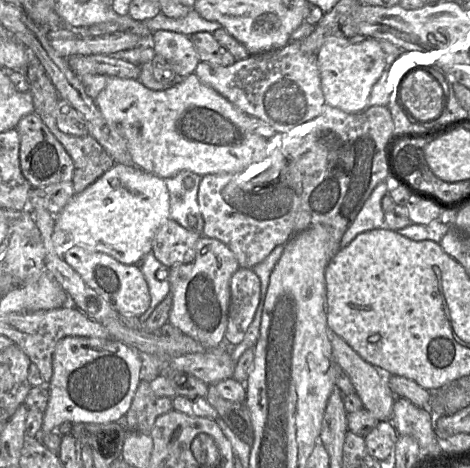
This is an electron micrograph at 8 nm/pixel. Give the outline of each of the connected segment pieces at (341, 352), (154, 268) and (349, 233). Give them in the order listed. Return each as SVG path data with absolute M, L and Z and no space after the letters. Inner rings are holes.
M330 333L330 342L335 361L350 378L363 408L379 421L391 421L396 396L387 383L389 372L366 362L340 336Z
M151 251L141 259L138 265L147 282L150 294L149 307L138 316L142 324L155 307L170 293L170 282L168 267L162 264Z
M387 177L380 182L364 202L353 222L343 234L340 247L348 245L359 233L377 228L388 228L384 222L384 211L381 207L381 200L390 190L394 182Z

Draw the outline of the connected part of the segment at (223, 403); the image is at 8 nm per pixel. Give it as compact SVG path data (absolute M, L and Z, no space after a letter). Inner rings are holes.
M215 384L208 386L206 399L216 409L218 415L233 433L242 441L252 446L254 442L254 430L246 400L231 402L224 399L218 393Z

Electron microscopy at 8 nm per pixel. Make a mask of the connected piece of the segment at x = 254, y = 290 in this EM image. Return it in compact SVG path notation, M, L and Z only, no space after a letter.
M239 267L230 279L225 342L229 346L240 343L251 324L260 298L260 280L251 268Z

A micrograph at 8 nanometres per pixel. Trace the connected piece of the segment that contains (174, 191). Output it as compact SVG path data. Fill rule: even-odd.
M183 170L175 176L164 179L170 195L170 214L169 217L180 224L182 227L202 234L204 220L198 203L198 190L203 176L194 172ZM191 177L194 186L190 189L184 186L184 179ZM188 214L196 216L196 225L188 222Z

